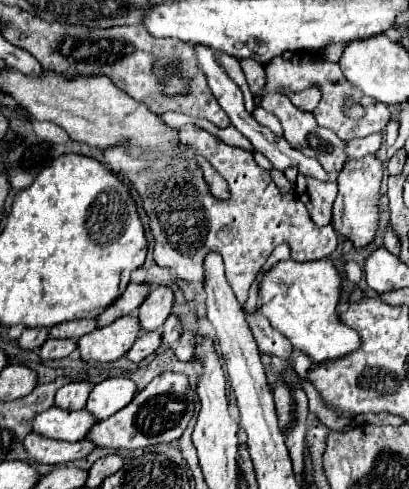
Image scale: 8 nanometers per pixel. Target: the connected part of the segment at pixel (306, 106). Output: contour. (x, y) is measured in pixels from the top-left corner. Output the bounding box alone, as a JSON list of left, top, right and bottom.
[284,86,322,112]

